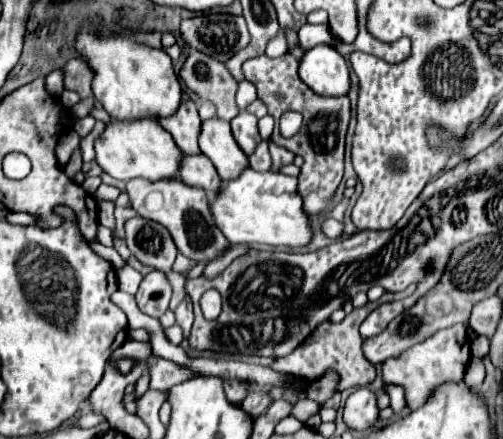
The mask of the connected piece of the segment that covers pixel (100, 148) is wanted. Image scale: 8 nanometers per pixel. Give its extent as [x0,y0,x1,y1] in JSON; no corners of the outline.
[94,118,182,180]

